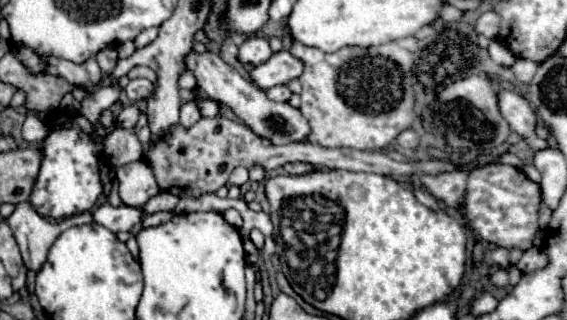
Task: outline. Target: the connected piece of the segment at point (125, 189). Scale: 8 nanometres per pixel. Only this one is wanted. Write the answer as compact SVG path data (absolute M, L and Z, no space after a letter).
M144 161L118 167L116 177L120 181L120 199L124 205L144 207L150 197L160 193L158 183Z

